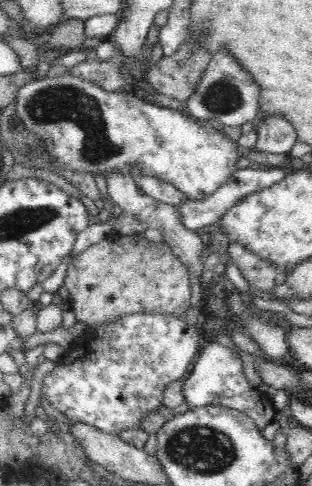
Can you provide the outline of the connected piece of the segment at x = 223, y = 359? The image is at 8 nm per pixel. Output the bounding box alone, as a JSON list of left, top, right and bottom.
[183,341,278,431]

